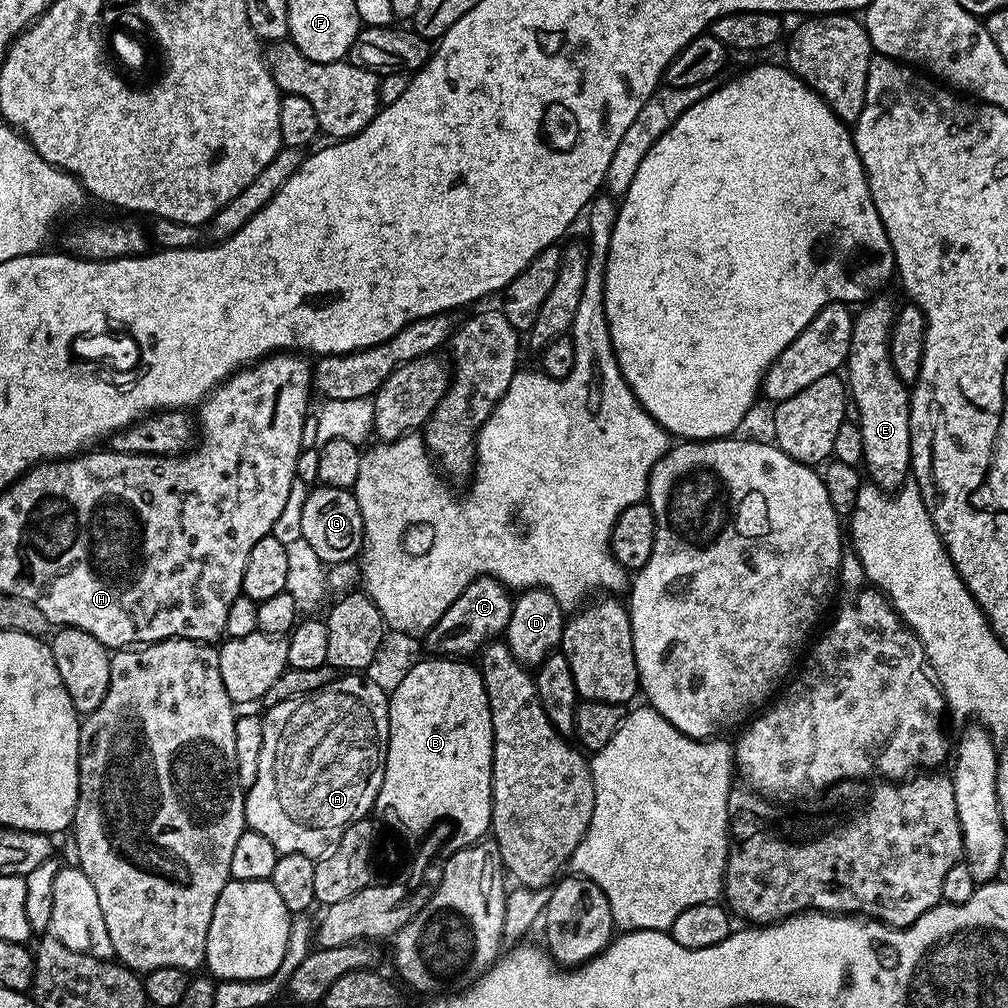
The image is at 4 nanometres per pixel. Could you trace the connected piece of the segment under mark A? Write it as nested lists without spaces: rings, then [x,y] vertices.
[[[341,675],[321,689],[278,702],[263,713],[262,754],[258,754],[258,774],[246,789],[244,823],[262,838],[270,838],[277,853],[306,854],[317,861],[332,851],[349,824],[365,819],[376,807],[388,753],[389,693],[364,676]]]

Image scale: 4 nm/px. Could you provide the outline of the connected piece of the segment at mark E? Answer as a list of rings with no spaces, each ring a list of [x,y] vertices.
[[[877,294],[855,313],[846,361],[846,387],[858,408],[864,451],[862,464],[868,467],[867,479],[884,490],[899,489],[909,479],[911,465],[910,388],[898,378],[898,374],[894,374],[888,349],[896,310],[895,303],[891,304],[884,294]]]

